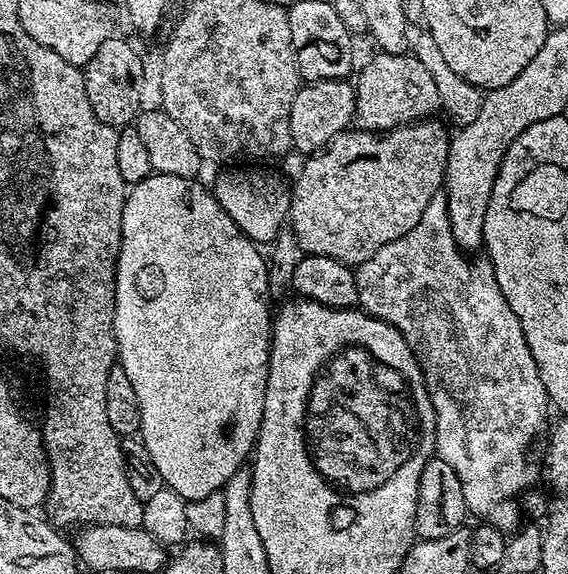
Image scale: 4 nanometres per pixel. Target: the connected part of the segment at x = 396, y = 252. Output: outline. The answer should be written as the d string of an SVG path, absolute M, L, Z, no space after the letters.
M438 191L434 194L434 198L430 198L426 210L422 210L422 218L418 218L418 226L414 226L414 230L406 230L406 234L402 234L402 238L394 238L394 242L382 246L382 250L375 252L369 260L362 262L355 269L356 281L358 282L358 305L374 318L385 320L387 324L398 329L416 355L436 415L435 455L443 458L452 467L454 474L458 474L458 482L462 482L462 498L466 498L469 513L473 517L476 515L477 521L493 524L500 532L512 534L522 524L520 504L512 499L522 495L539 476L540 478L542 476L541 465L539 463L536 465L532 461L531 448L532 443L536 440L536 435L543 430L544 423L548 420L550 401L546 394L546 386L542 386L542 374L538 374L534 354L530 354L530 346L526 346L526 334L522 334L522 322L518 322L518 314L514 314L514 310L510 310L510 302L506 302L506 298L498 286L498 278L494 278L494 266L487 258L472 259L476 258L469 258L454 242L454 234L450 230L450 216L446 210L446 198L443 191Z

